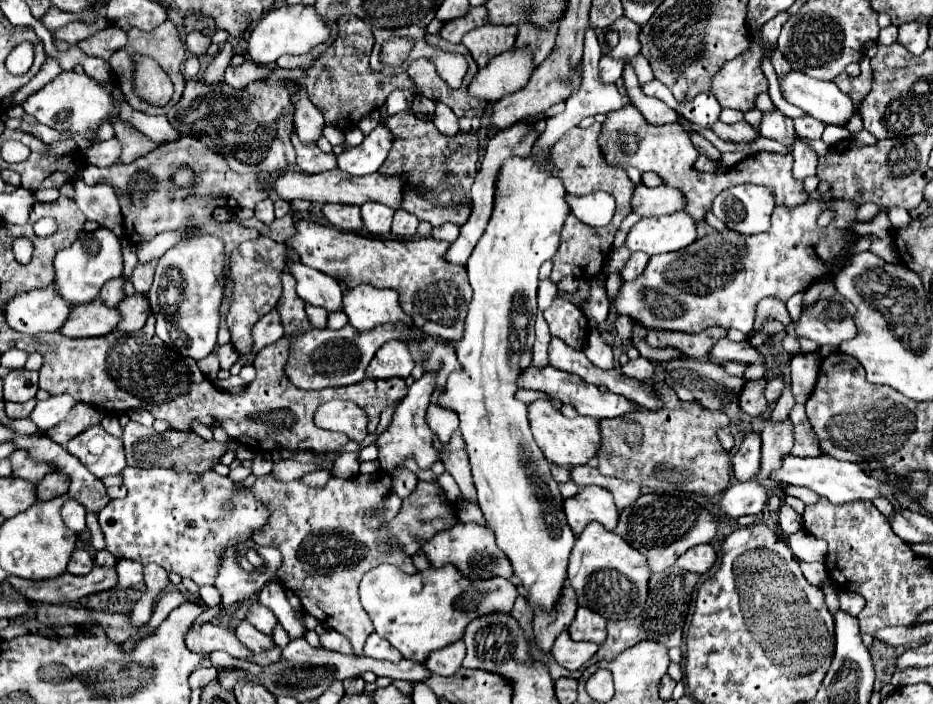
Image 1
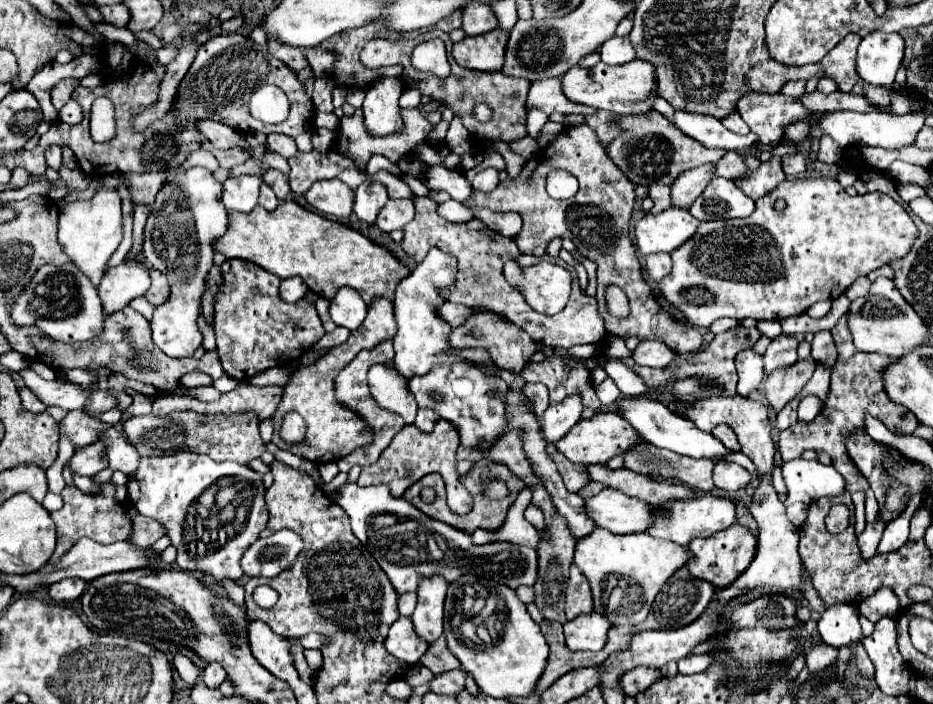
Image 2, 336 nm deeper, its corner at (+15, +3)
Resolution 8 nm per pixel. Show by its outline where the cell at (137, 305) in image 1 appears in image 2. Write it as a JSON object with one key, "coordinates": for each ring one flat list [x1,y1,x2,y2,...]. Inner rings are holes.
{"coordinates":[[145,267,149,271,149,277,151,277,151,287,147,289,145,297,149,299,151,305,161,305,167,297,169,297,169,285,167,285,167,279,163,273,159,273,157,269,153,267]]}

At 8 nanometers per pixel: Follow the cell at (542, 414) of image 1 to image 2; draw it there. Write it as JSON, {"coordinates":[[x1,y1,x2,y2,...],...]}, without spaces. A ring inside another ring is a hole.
{"coordinates":[[605,411,605,413,595,413,591,419,581,419,573,431,569,431,565,437,555,441,555,447,571,461,571,463,607,463,611,457,625,453,635,441,639,441,637,431,629,427,617,413]]}

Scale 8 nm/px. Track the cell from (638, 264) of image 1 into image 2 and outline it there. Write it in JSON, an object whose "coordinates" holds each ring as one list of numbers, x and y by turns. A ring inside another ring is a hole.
{"coordinates":[[653,253,645,257,645,269,653,283,663,279,671,271,671,255,669,253]]}

